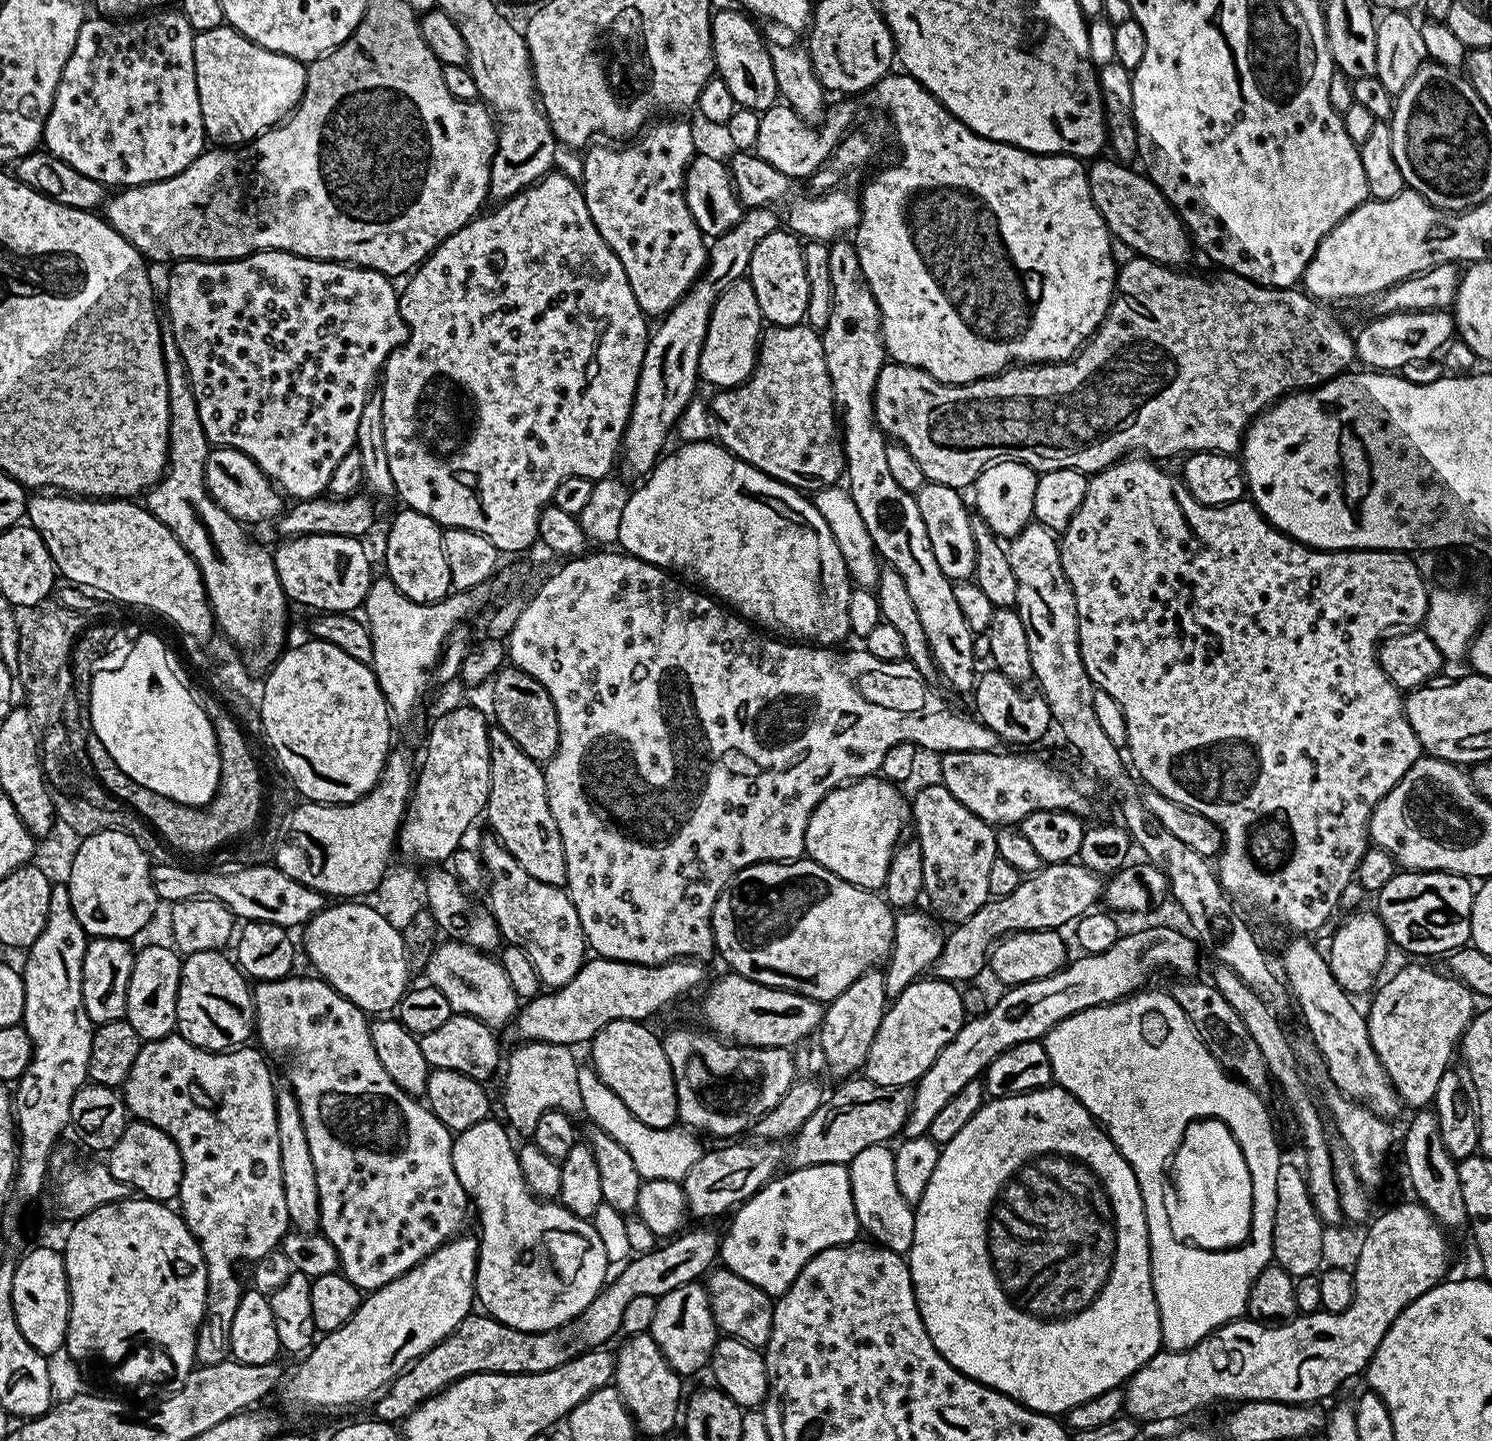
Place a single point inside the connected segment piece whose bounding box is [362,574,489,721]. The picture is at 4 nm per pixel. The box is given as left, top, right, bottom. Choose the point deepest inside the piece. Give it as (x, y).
(409, 637)

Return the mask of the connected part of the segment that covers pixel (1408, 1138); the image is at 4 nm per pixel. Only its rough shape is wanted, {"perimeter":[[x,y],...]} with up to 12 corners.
{"perimeter":[[1432,1110],[1404,1136],[1415,1199],[1441,1229],[1469,1223]]}

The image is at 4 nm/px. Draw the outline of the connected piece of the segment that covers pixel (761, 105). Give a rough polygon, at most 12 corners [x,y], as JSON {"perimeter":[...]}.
{"perimeter":[[743,11],[712,17],[716,72],[734,102],[778,100],[769,45]]}

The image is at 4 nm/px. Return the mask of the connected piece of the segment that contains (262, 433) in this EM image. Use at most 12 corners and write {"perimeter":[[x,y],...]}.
{"perimeter":[[177,260],[209,445],[328,492],[408,339],[373,268]]}

